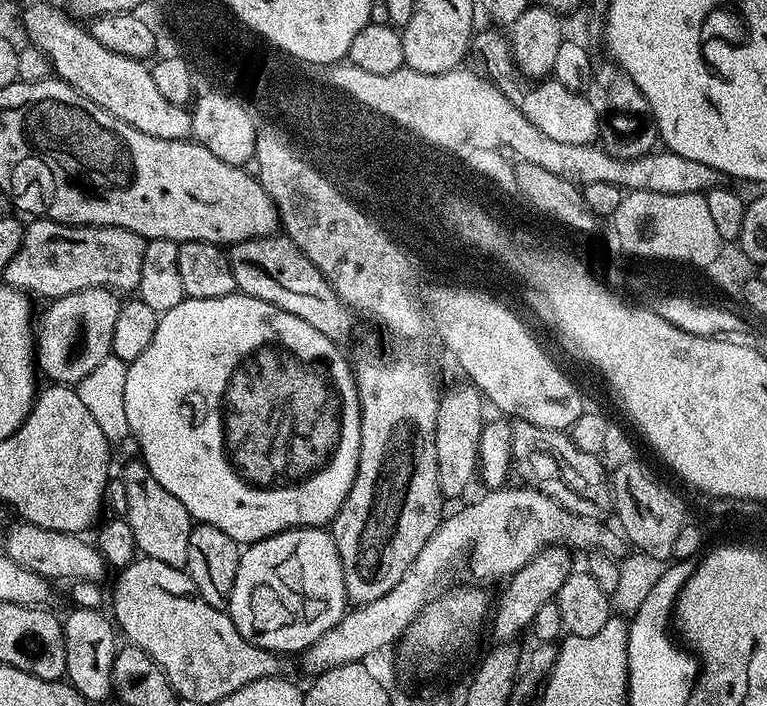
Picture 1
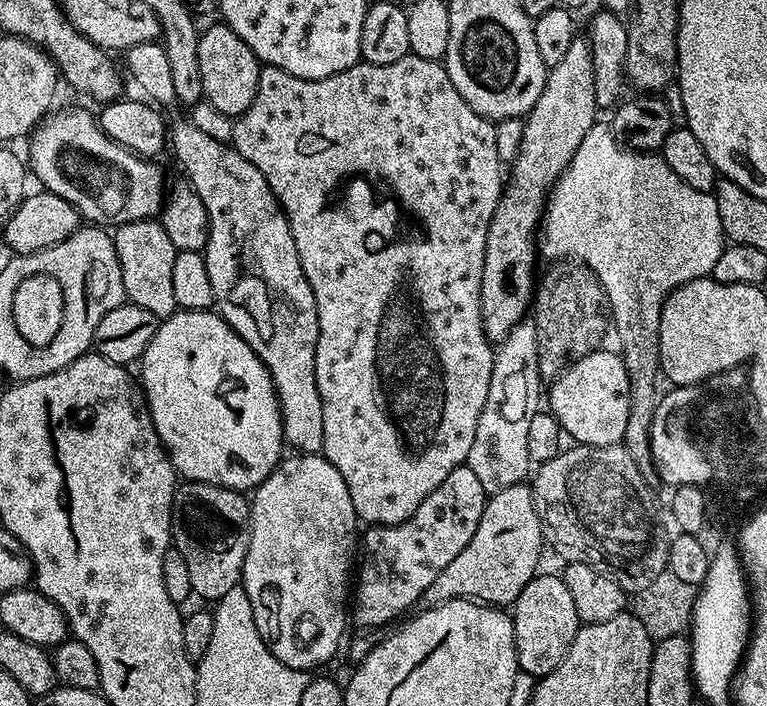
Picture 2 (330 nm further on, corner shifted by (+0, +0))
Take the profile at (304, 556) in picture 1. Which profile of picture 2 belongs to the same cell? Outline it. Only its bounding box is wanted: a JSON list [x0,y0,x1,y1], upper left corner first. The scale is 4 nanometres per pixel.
[242,454,358,670]

